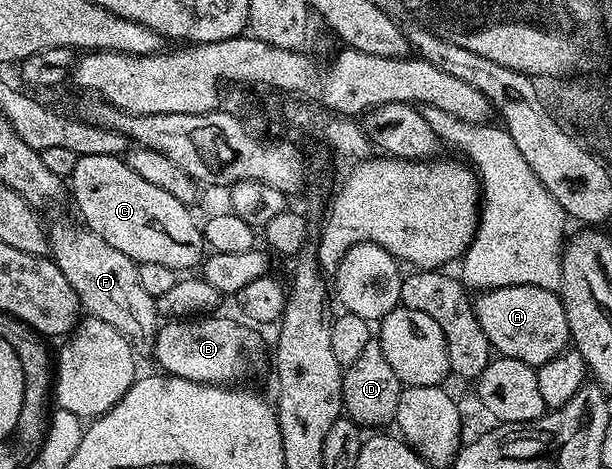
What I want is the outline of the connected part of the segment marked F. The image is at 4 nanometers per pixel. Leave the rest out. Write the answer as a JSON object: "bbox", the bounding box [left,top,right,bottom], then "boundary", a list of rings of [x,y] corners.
{"bbox":[47,222,161,355],"boundary":[[[55,222],[47,230],[49,257],[64,273],[79,297],[80,307],[97,320],[107,321],[128,341],[136,355],[150,355],[161,325],[156,298],[139,283],[139,267],[125,252],[105,244],[101,236],[82,224]]]}

